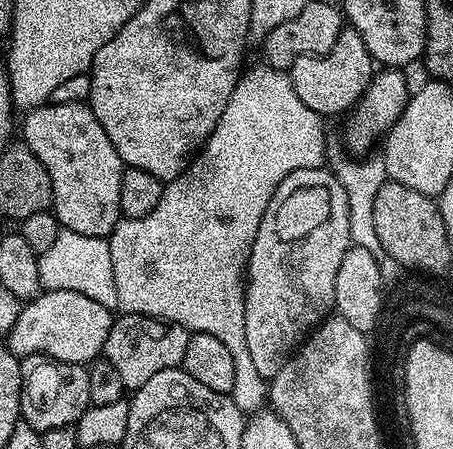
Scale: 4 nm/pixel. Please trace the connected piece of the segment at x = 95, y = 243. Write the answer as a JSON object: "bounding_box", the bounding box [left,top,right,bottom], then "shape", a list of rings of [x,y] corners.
{"bounding_box":[39,230,117,309],"shape":[[[61,230],[47,253],[39,256],[39,279],[46,291],[83,293],[91,301],[110,309],[117,307],[115,272],[111,269],[111,249],[108,239],[83,237],[83,233]]]}

